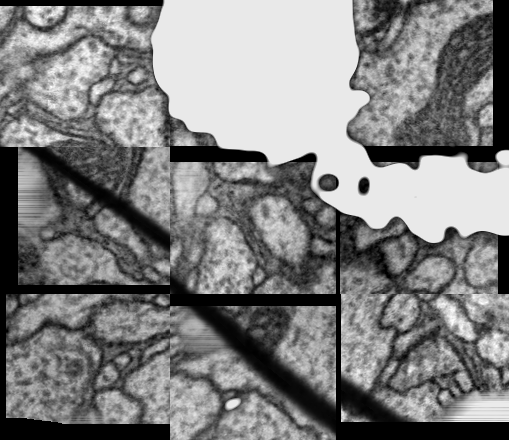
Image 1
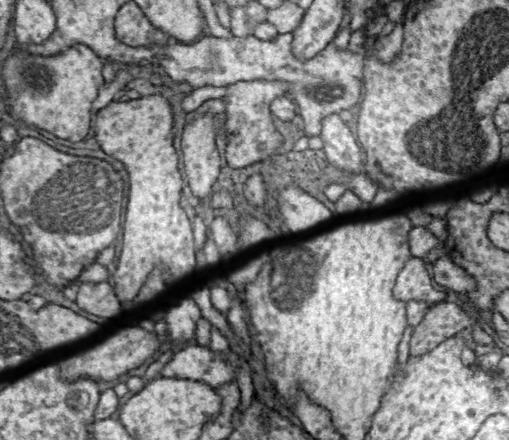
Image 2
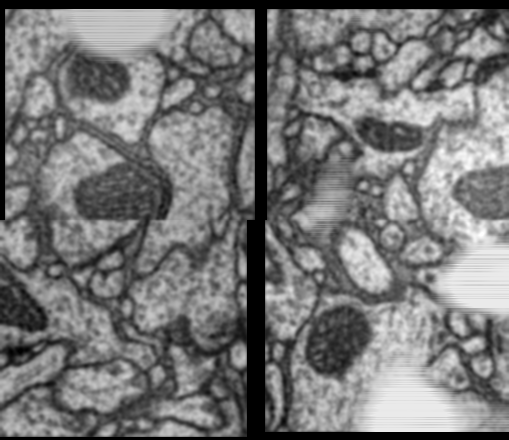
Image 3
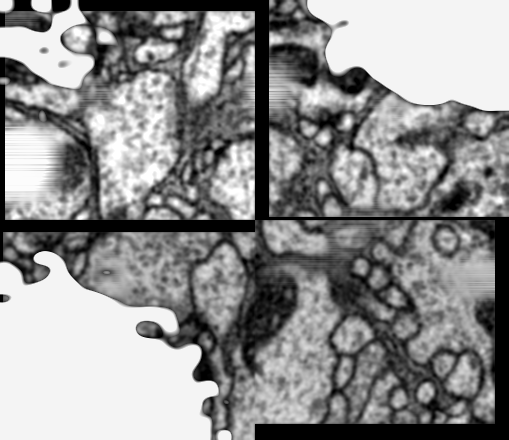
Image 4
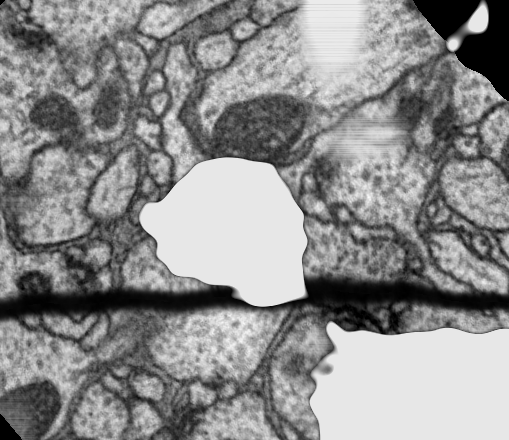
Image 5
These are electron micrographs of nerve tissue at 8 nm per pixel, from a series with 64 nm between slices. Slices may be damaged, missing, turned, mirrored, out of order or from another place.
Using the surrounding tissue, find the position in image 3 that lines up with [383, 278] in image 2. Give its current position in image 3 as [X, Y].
[421, 353]

